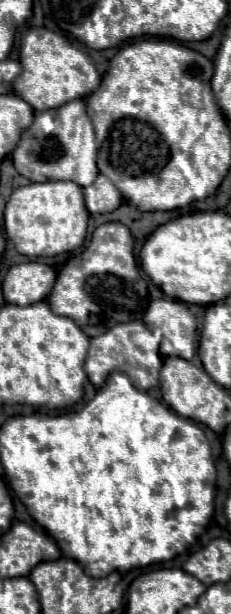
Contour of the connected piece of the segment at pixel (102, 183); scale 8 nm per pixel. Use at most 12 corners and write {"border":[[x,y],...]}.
{"border":[[101,173],[83,193],[89,213],[111,213],[121,193]]}

